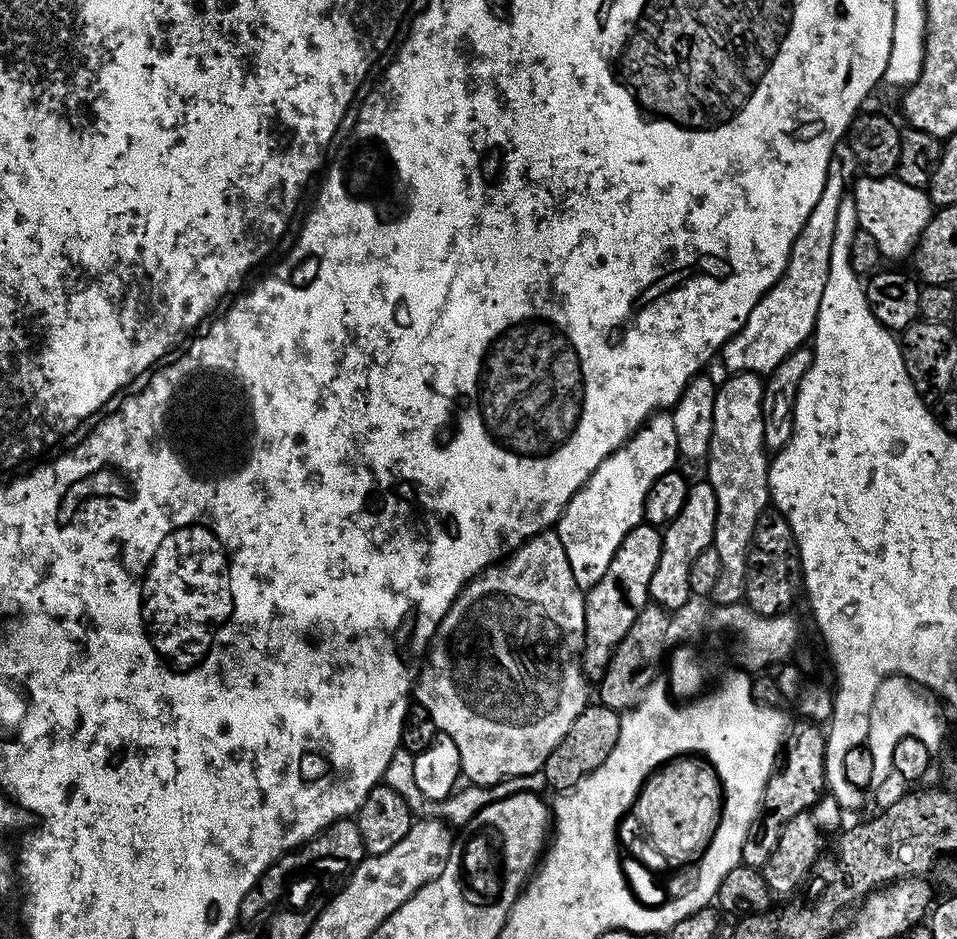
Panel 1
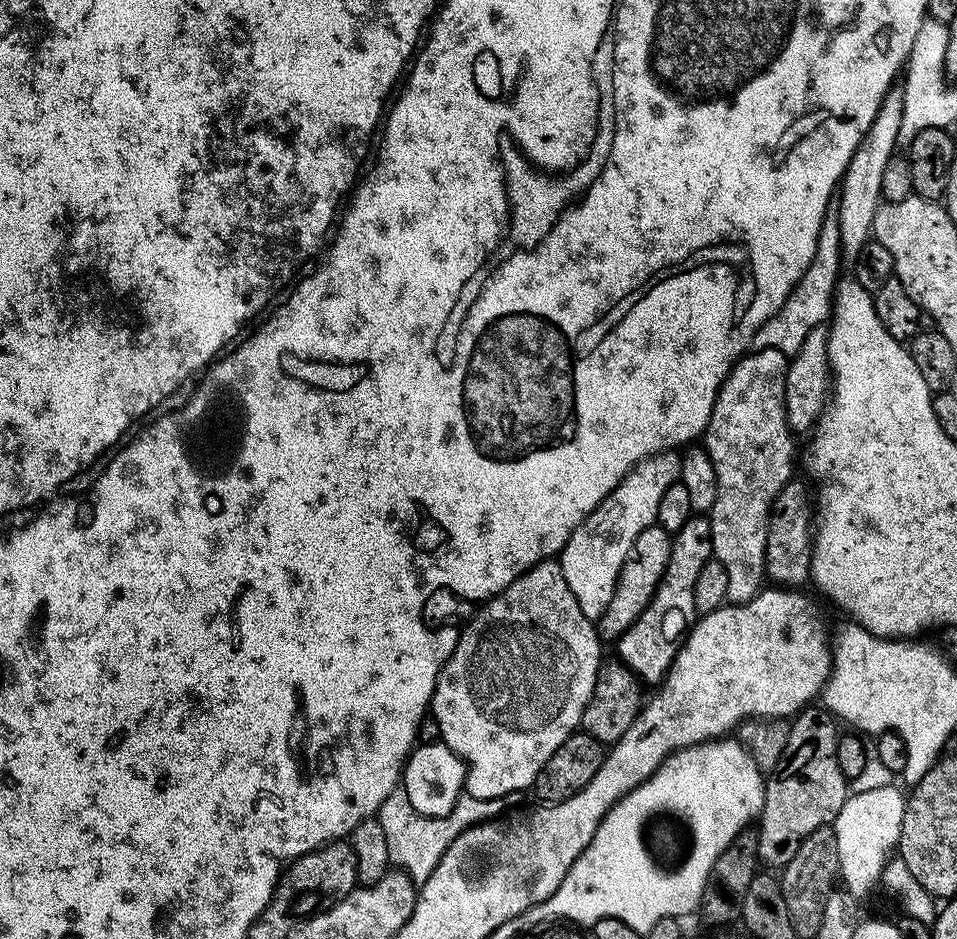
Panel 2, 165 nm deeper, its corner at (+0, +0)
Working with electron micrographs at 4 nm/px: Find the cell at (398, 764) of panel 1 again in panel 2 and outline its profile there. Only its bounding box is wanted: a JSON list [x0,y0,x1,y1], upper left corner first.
[378,786,505,882]

